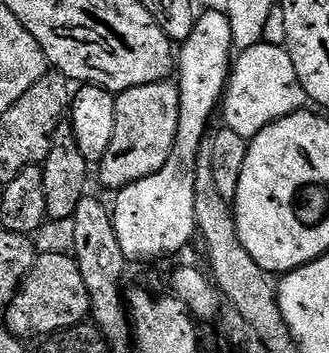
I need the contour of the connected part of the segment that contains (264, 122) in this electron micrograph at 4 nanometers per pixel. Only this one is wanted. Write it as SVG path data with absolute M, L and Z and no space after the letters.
M264 40L252 48L241 51L233 59L220 114L221 117L226 117L225 129L249 140L264 128L268 128L268 124L303 109L307 102L304 88L296 76L296 64L292 64L285 45L273 46L270 40Z

